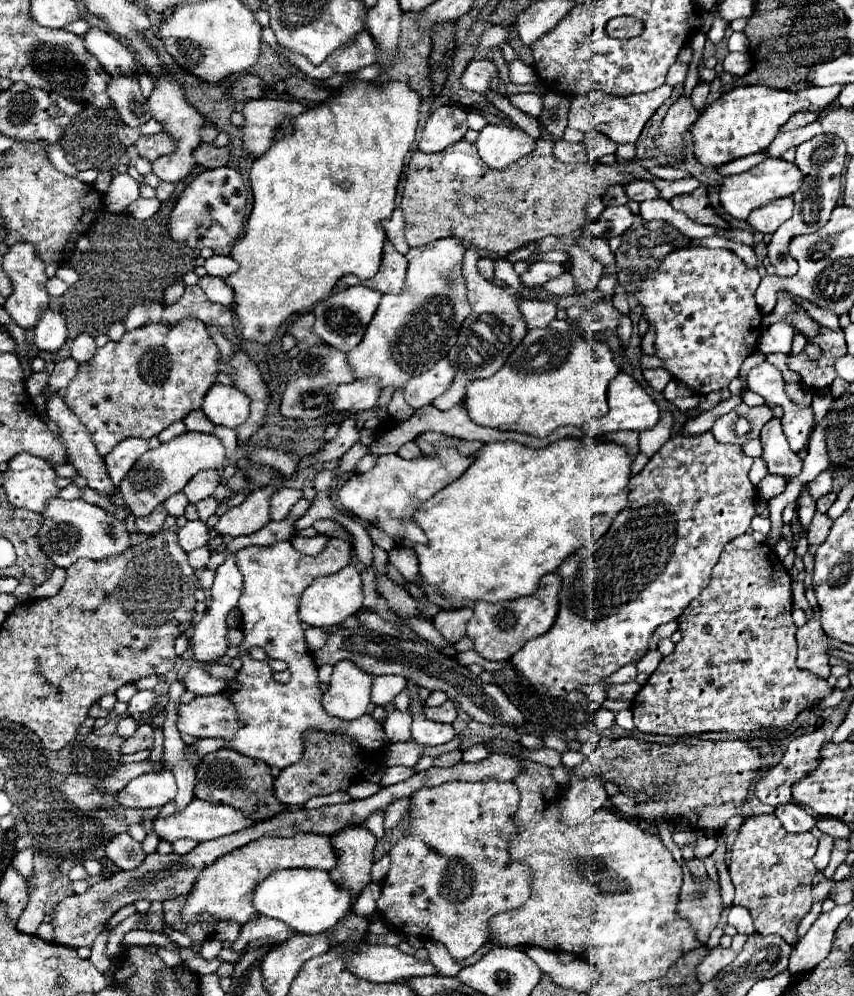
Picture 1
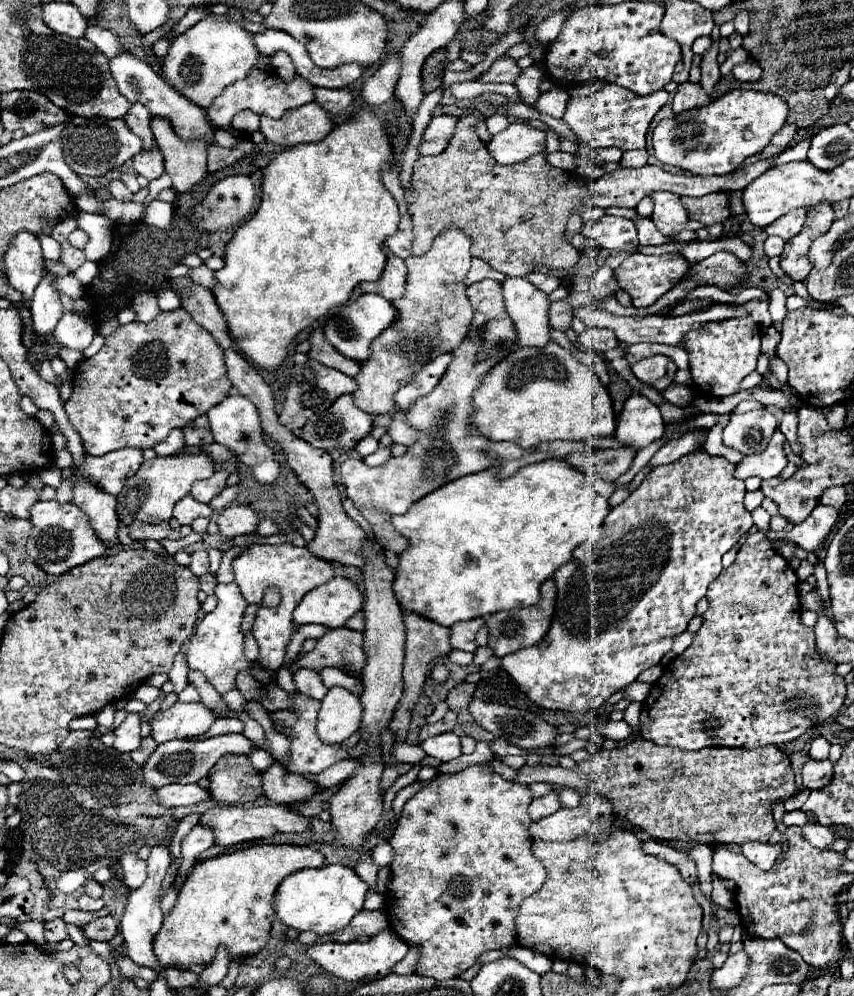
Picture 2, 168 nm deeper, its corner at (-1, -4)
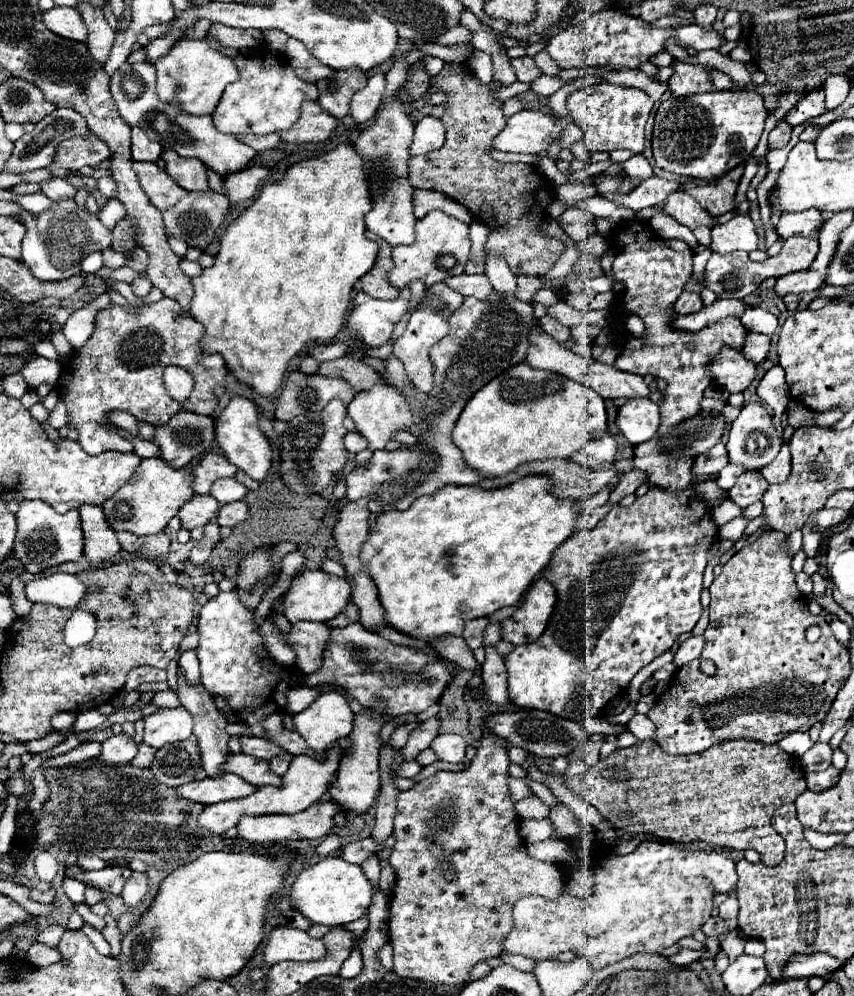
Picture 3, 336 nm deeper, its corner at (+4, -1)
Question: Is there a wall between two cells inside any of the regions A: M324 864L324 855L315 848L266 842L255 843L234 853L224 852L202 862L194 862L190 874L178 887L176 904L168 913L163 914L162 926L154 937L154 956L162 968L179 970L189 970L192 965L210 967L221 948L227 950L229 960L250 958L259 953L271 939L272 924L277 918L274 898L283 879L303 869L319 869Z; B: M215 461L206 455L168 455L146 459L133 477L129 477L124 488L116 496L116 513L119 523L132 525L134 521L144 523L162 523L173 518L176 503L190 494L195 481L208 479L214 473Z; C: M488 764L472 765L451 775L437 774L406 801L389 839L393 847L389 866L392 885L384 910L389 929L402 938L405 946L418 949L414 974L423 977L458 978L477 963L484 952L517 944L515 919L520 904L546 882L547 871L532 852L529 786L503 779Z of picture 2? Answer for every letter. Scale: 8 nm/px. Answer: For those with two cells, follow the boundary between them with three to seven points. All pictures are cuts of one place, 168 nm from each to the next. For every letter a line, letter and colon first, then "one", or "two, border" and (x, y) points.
A: one
B: one
C: one

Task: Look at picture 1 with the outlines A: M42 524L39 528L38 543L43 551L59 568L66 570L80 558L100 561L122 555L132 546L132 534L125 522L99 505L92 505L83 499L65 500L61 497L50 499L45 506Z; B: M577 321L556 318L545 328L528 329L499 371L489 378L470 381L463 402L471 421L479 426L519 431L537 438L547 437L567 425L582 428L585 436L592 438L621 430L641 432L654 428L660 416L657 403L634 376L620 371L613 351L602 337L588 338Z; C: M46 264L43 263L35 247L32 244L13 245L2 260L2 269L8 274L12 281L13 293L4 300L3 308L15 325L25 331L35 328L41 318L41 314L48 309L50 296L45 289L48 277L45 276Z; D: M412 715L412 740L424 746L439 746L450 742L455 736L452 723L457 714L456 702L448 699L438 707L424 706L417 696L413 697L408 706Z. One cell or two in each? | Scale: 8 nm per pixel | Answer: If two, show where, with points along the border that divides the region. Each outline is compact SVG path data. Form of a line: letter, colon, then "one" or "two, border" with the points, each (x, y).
A: one
B: two, border (620, 371), (607, 385), (606, 413), (581, 427)
C: one
D: two, border (424, 706), (423, 713), (428, 718), (451, 724)

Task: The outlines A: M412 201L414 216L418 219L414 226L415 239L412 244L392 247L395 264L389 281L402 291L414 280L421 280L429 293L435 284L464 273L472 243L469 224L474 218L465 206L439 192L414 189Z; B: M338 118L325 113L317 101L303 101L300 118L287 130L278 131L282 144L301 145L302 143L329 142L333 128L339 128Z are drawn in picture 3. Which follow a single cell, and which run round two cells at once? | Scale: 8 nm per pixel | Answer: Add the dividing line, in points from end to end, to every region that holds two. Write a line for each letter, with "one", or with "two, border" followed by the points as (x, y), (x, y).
A: two, border (418, 219), (430, 211), (438, 209), (468, 225)
B: one

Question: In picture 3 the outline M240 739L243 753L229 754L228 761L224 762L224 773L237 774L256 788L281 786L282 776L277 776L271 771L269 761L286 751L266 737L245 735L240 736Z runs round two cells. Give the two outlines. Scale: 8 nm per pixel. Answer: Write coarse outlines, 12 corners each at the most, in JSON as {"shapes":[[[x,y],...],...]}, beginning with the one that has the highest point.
{"shapes":[[[240,736],[243,753],[270,761],[286,753],[261,738]],[[229,754],[224,773],[249,785],[281,786],[282,776],[268,760]]]}

